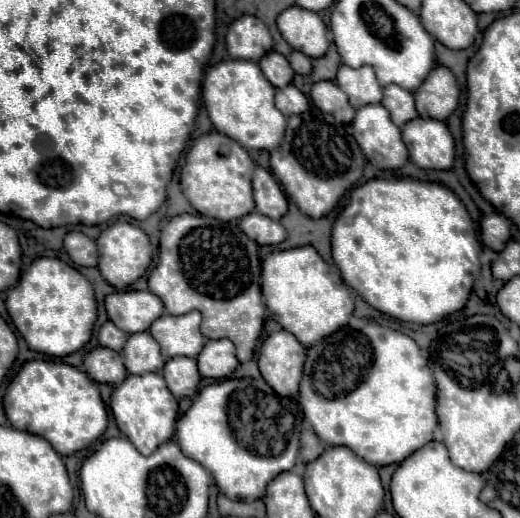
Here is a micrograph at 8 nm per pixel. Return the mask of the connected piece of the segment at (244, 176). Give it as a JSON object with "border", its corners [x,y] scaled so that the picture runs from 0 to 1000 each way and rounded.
{"border":[[[408,253],[381,264],[358,299],[358,319],[350,322],[346,342],[350,373],[385,415],[423,427],[454,427],[488,407],[485,330],[488,311],[477,292],[454,272],[442,272],[442,264]]]}

